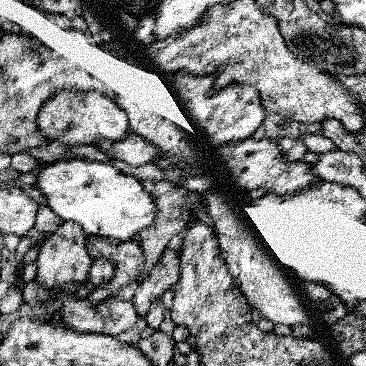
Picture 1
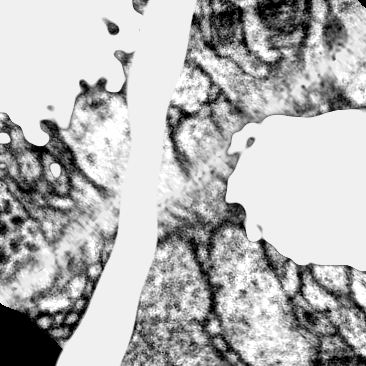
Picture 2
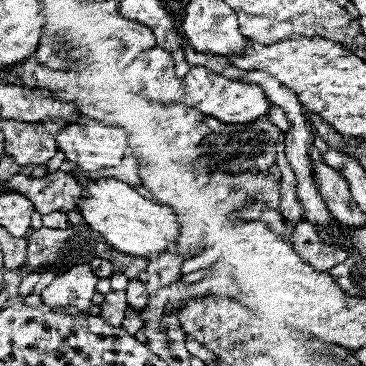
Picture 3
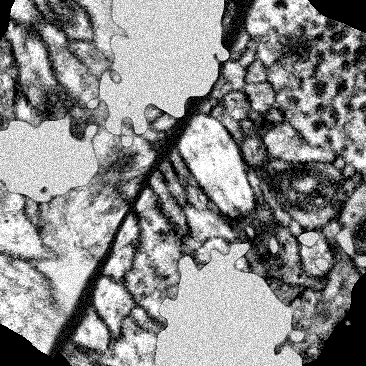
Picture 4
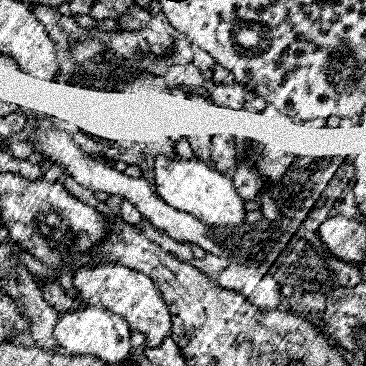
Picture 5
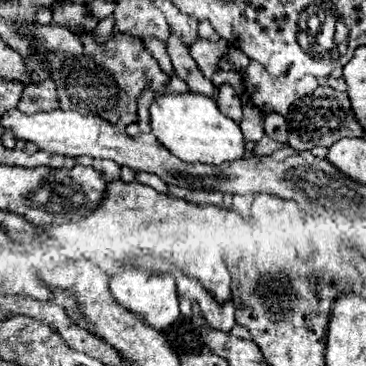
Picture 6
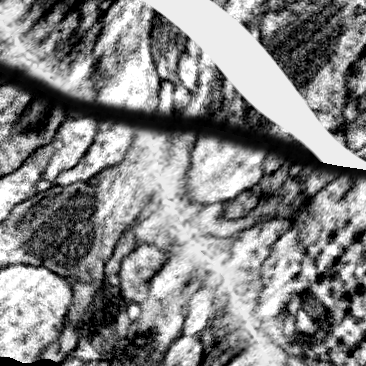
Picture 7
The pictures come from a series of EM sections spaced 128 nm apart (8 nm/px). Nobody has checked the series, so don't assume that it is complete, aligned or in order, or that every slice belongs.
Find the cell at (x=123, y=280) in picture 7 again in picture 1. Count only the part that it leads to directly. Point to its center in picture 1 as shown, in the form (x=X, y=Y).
(x=76, y=121)

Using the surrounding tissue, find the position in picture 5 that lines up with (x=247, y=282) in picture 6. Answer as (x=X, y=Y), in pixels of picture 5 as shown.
(x=192, y=332)

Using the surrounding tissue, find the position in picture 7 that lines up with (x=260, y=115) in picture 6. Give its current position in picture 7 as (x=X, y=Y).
(x=229, y=236)

